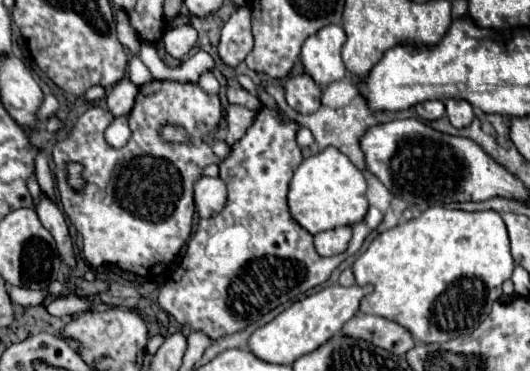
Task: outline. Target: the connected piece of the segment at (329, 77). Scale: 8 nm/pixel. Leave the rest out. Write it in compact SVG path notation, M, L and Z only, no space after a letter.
M338 25L322 27L316 35L304 41L300 53L302 67L320 87L340 81L346 75L346 67L340 57L344 41L346 33Z

